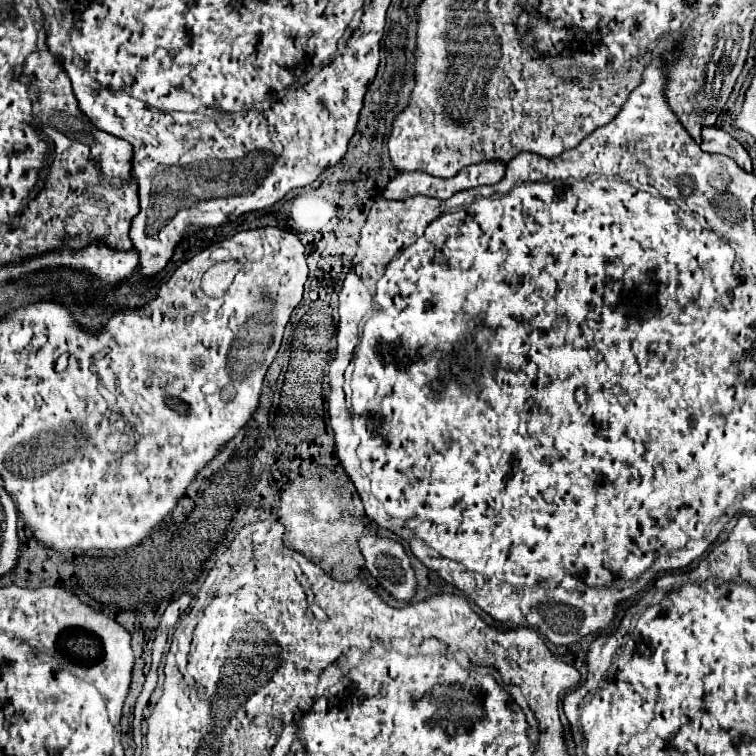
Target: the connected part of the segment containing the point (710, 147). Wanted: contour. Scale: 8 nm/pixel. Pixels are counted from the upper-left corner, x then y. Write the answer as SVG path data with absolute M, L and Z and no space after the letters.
M703 126L701 128L701 150L727 154L739 166L743 166L747 172L751 172L751 156L747 154L747 150L735 138L731 138L727 132L723 132L717 126Z

